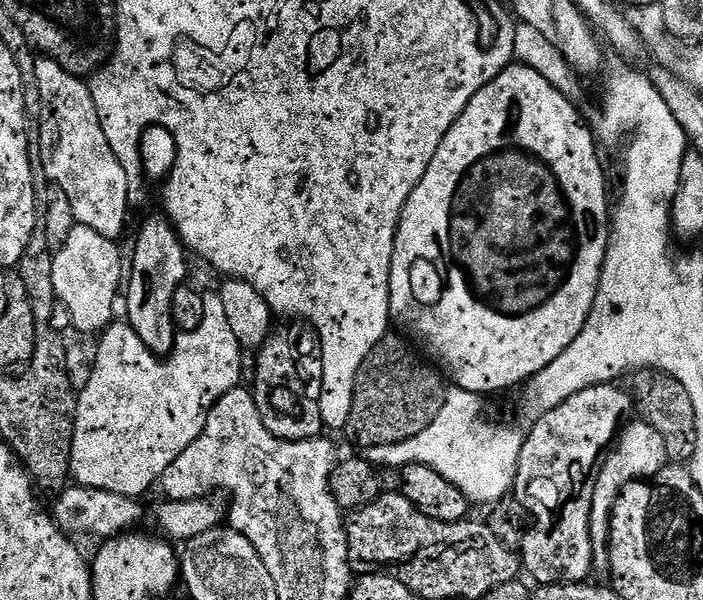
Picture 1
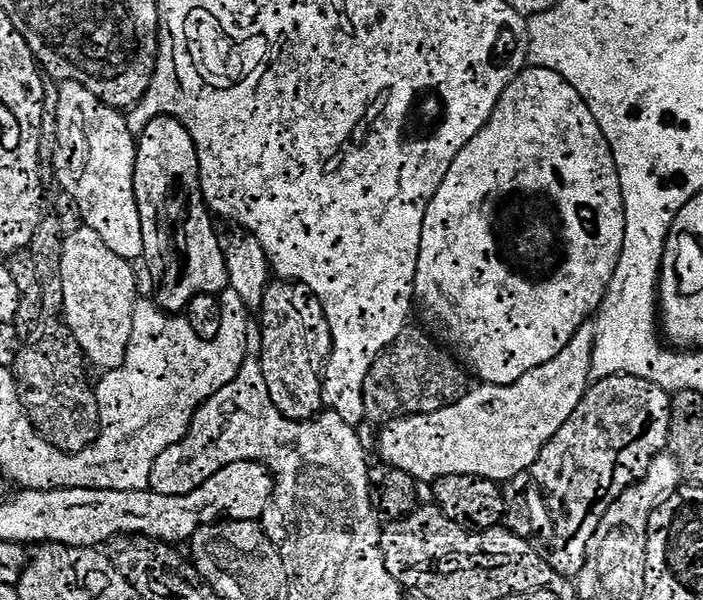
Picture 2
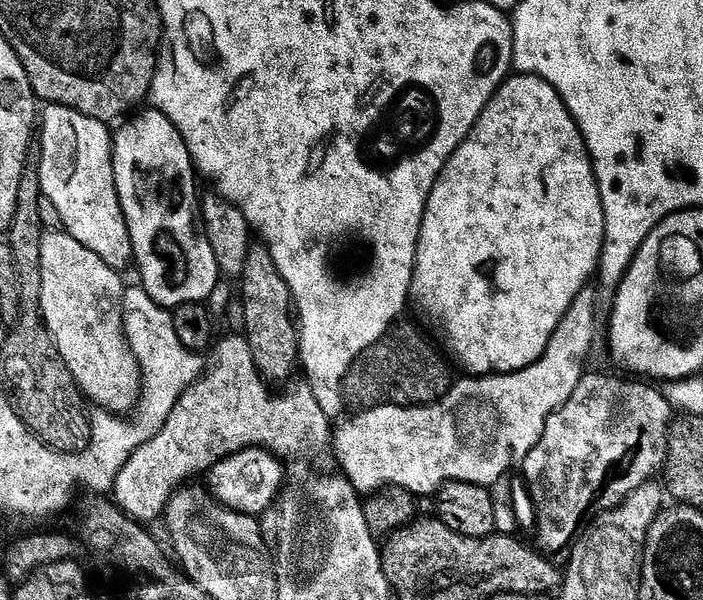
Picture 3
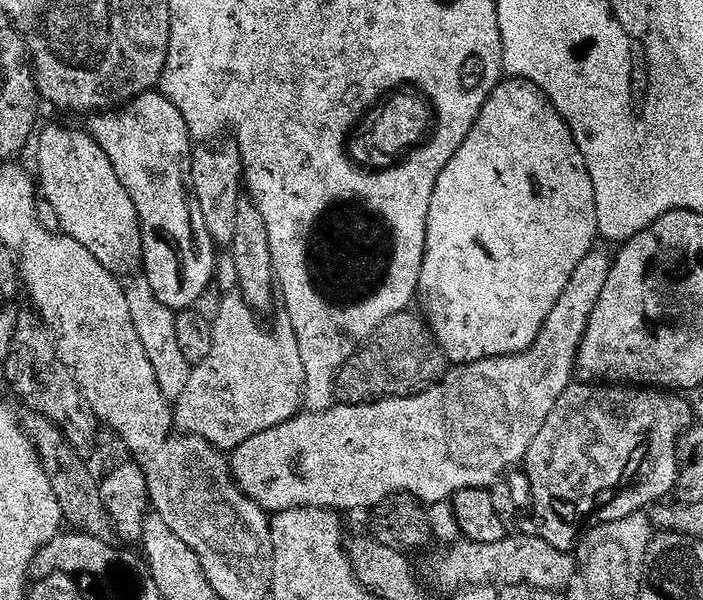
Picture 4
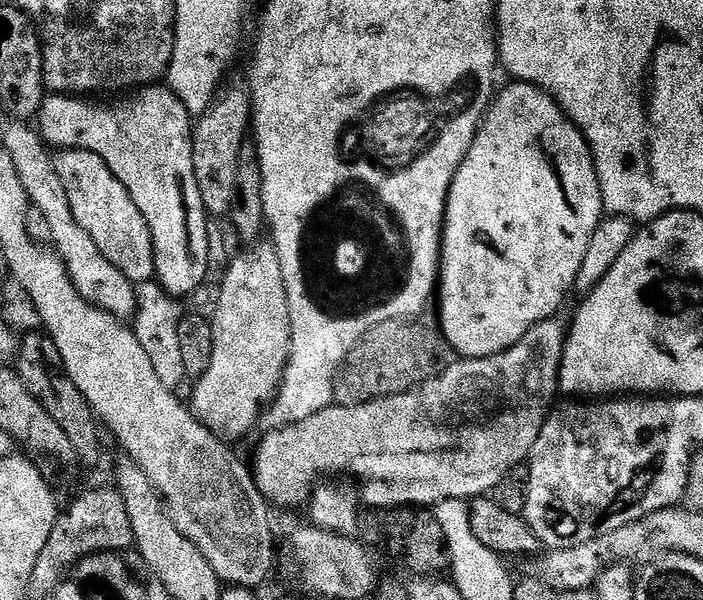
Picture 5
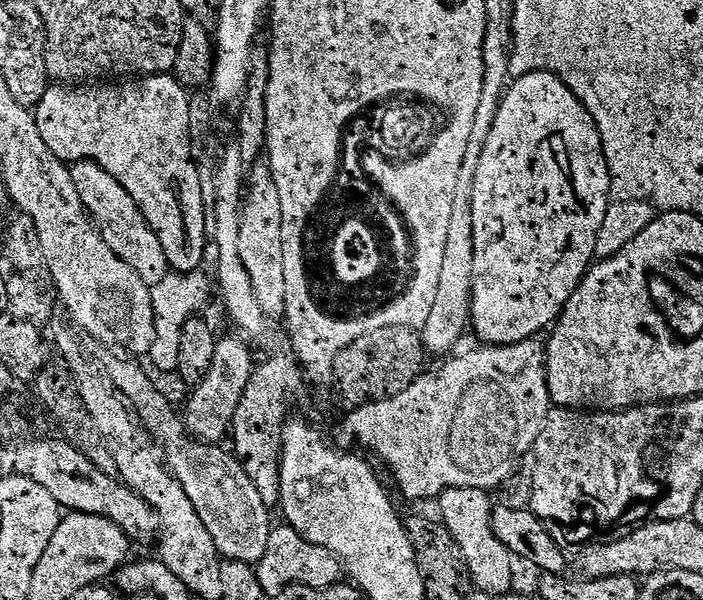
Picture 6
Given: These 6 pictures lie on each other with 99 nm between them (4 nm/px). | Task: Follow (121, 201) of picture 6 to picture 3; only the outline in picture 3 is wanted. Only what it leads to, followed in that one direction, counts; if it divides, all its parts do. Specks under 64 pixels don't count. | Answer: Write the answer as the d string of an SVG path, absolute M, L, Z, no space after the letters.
M48 104L38 128L42 160L43 197L54 204L66 231L86 250L94 250L106 266L117 270L133 263L130 230L122 214L112 165L113 133L103 120L95 120L73 108Z

